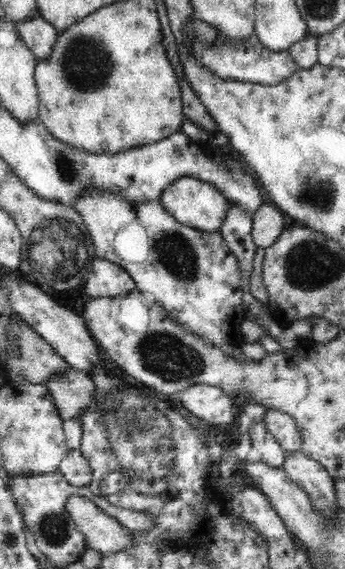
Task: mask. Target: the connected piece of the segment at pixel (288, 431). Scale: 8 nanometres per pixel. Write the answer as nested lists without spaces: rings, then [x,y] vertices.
[[[270,409],[264,415],[264,418],[267,430],[277,439],[285,452],[301,450],[301,433],[297,429],[297,422],[291,415],[279,409]]]

